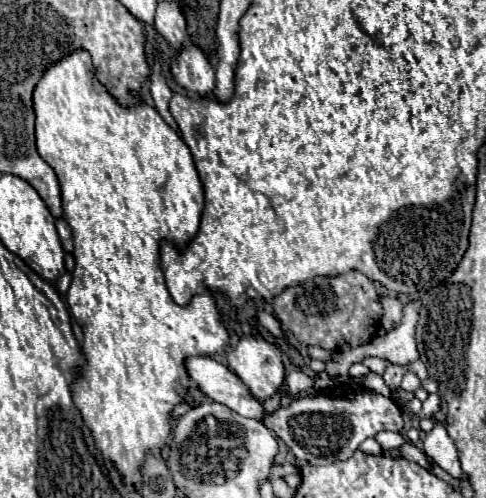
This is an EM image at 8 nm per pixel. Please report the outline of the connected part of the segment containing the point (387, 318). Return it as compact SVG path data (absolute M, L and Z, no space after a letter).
M381 298L383 302L383 318L381 318L381 324L389 330L393 330L399 320L401 320L401 310L403 310L403 304L399 300L391 300L391 298Z

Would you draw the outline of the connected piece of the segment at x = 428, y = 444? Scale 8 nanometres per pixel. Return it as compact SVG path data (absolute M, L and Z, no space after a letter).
M435 424L435 428L423 440L423 450L435 464L439 464L453 478L463 476L463 470L461 470L459 458L457 458L455 442L449 438L445 426Z

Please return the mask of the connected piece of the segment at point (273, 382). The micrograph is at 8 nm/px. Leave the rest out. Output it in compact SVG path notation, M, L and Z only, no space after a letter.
M241 338L227 354L227 366L249 386L249 392L259 402L269 400L285 382L281 354L263 338Z

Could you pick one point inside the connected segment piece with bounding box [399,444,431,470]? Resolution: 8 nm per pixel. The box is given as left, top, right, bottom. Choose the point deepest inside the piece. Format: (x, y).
(411, 452)

